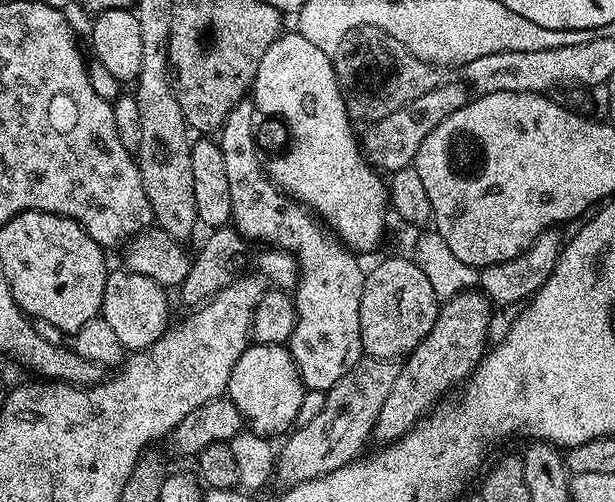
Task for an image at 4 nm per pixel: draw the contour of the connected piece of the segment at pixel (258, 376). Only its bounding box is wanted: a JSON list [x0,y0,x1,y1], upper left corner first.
[227,344,305,440]

